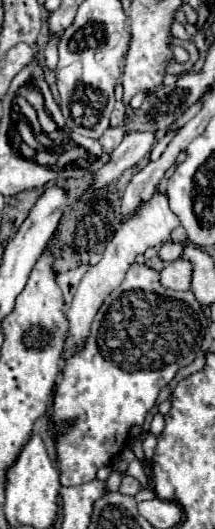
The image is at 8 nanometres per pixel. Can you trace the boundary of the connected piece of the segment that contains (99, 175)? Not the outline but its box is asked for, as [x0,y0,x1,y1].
[85,133,155,199]

